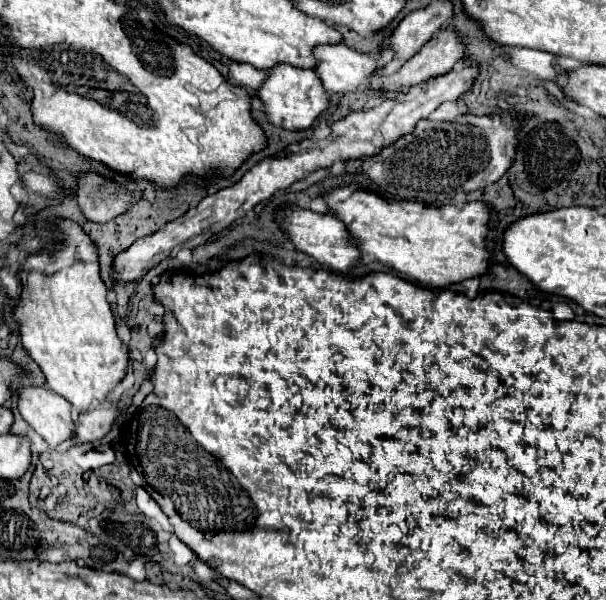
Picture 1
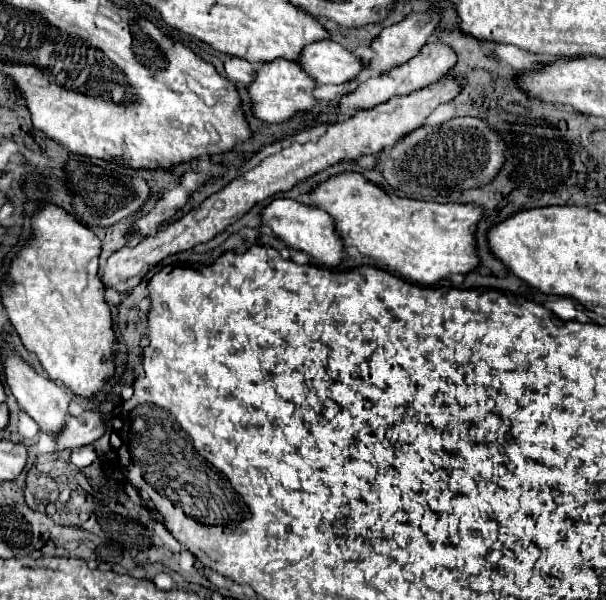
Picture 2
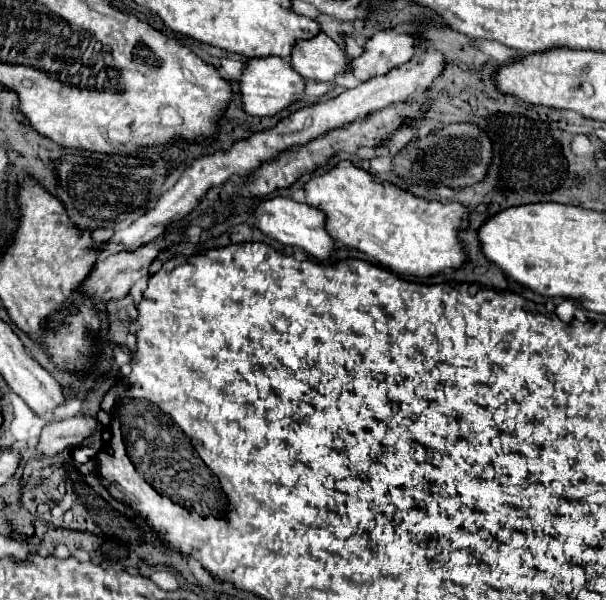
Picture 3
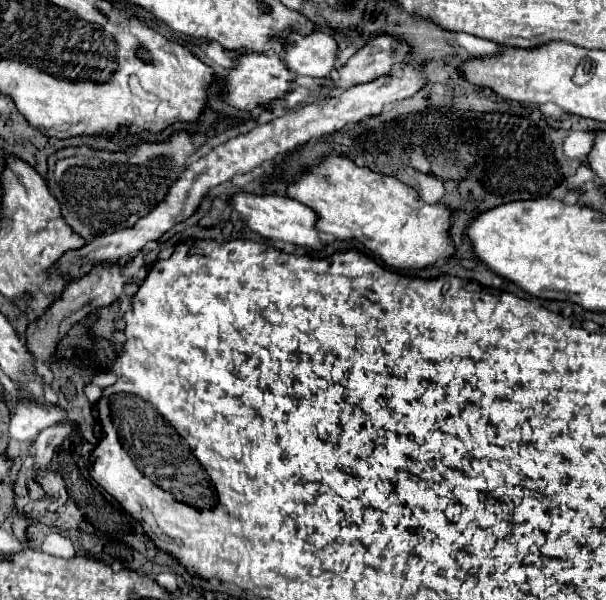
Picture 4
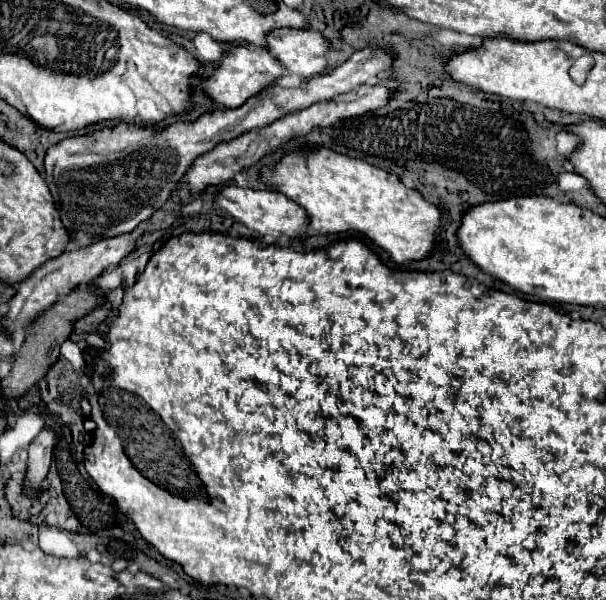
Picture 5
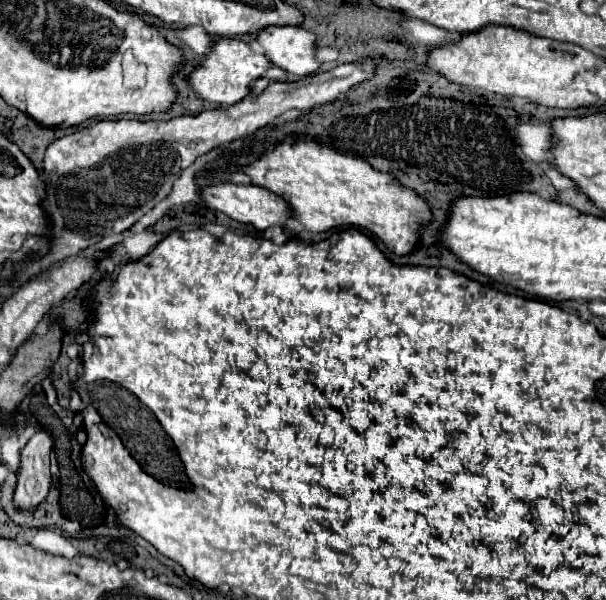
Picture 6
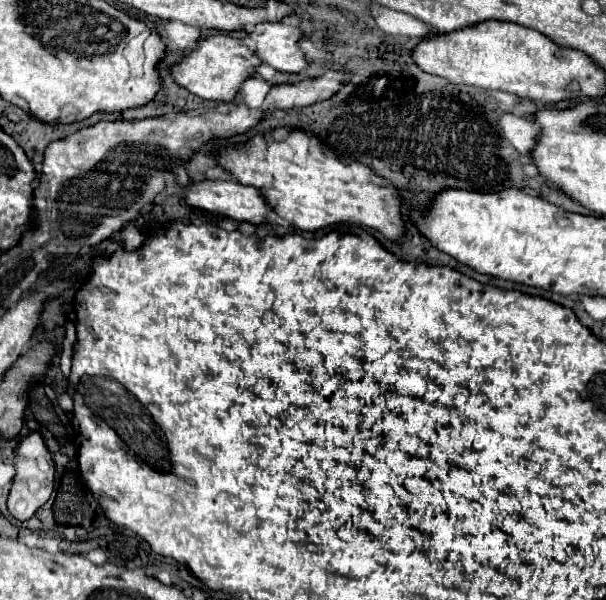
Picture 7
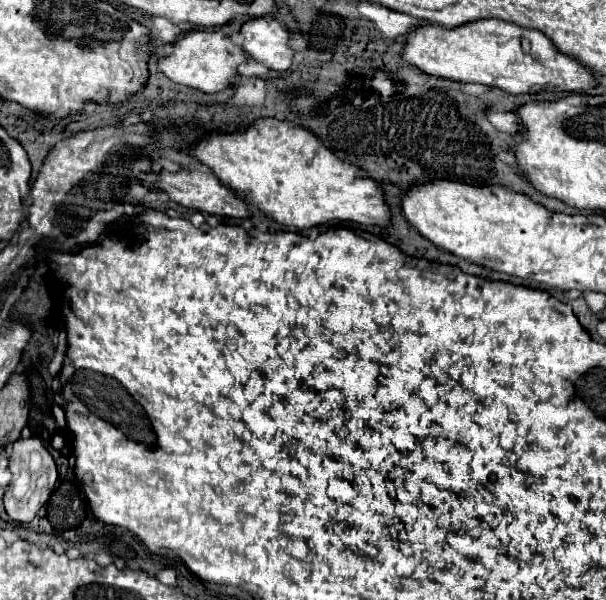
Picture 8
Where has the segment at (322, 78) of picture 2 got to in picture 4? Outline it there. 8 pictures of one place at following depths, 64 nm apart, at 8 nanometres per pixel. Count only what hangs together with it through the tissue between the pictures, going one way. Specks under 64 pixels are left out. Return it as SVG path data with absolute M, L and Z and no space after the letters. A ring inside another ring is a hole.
M314 30L306 36L290 32L280 56L282 62L298 76L328 78L336 62L336 48L336 40L326 32Z

